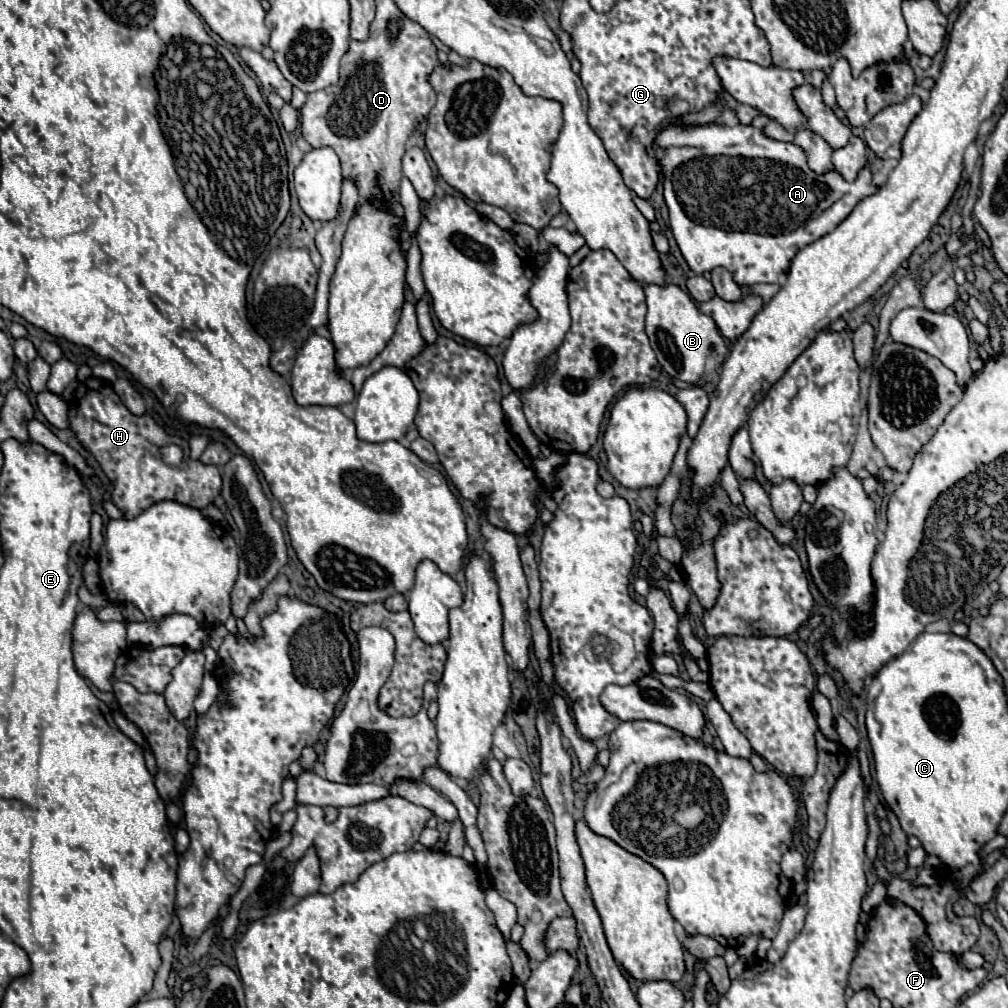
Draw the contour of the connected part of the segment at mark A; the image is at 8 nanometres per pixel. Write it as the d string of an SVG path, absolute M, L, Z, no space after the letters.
M668 125L656 135L652 149L662 167L670 229L686 263L698 275L704 275L714 267L726 267L742 287L780 283L782 275L788 273L796 251L836 229L858 201L876 191L870 161L858 171L854 181L844 181L838 171L818 175L808 167L802 147L770 139L763 129L752 125Z

